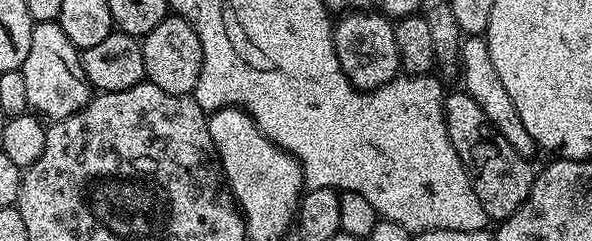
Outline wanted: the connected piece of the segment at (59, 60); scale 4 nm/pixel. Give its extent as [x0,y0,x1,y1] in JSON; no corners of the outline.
[20,21,91,122]

